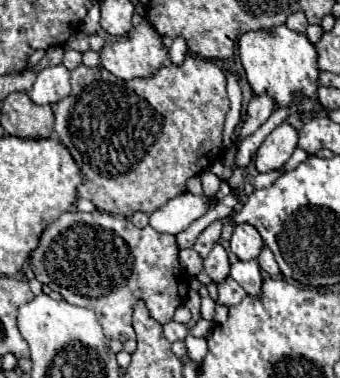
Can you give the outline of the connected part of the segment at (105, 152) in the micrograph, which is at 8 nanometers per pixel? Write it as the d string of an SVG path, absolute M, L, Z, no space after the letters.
M190 52L186 54L186 58L184 58L184 62L180 66L168 62L168 64L162 64L154 74L150 74L146 78L134 78L134 80L116 78L104 66L88 68L88 66L80 64L76 70L72 70L72 92L66 98L58 100L52 106L52 110L54 110L54 116L56 116L56 126L54 126L56 136L62 140L62 144L66 144L66 148L70 148L74 160L78 160L78 164L82 168L82 174L86 178L86 182L78 188L80 198L88 198L102 212L120 214L124 218L132 218L136 212L144 212L144 214L150 216L152 212L160 210L172 198L176 198L176 196L180 196L180 194L186 192L186 182L192 176L204 174L214 162L222 160L222 156L226 152L224 142L222 142L222 134L224 134L224 120L226 120L228 110L230 110L230 100L228 100L228 94L226 94L226 76L224 76L224 70L214 60L206 60L206 58L194 56Z

